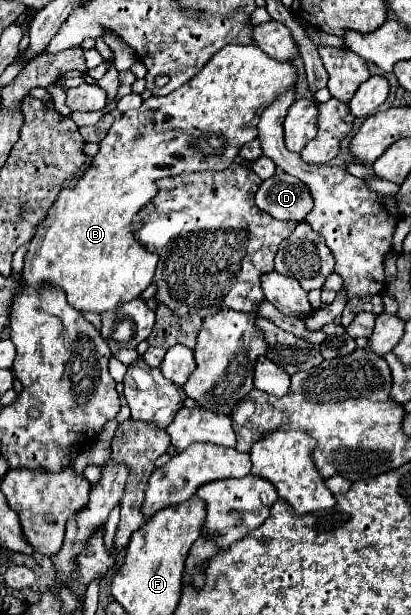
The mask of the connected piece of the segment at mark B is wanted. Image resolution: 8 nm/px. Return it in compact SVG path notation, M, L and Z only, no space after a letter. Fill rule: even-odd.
M232 44L214 54L206 66L178 90L168 96L150 96L138 110L124 112L100 142L100 150L92 158L88 170L78 178L74 188L64 188L58 194L44 224L38 226L24 258L22 282L38 286L48 280L60 286L68 296L68 304L80 312L102 314L138 298L152 282L158 254L150 252L134 238L132 218L158 194L156 180L182 172L226 170L238 156L240 148L258 136L258 120L264 106L270 106L272 100L294 88L296 80L298 72L290 60L274 60L252 44Z

